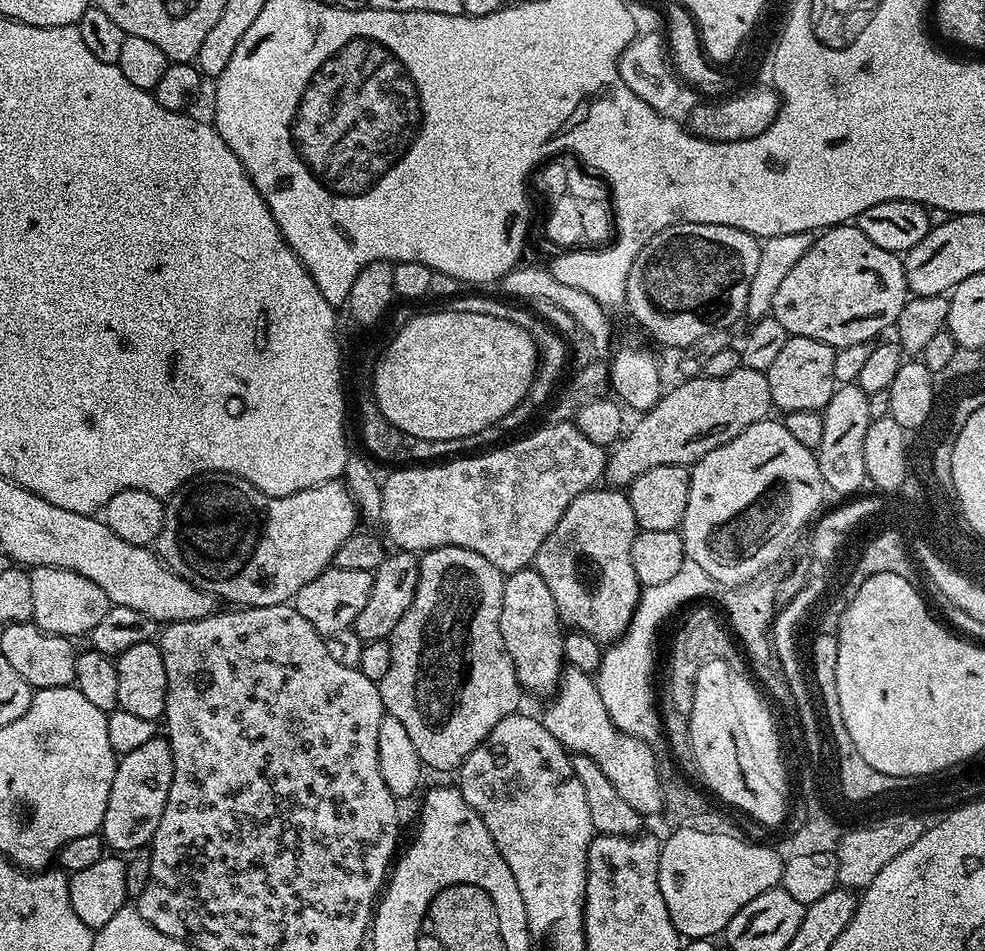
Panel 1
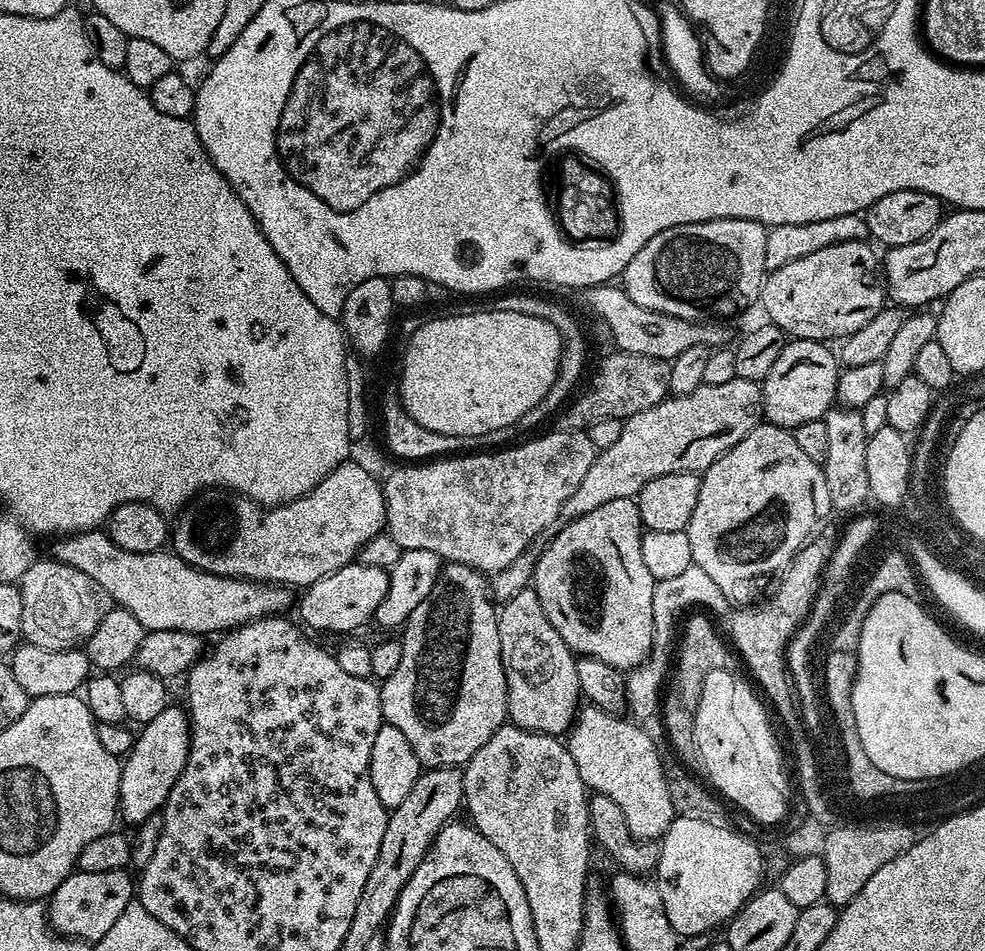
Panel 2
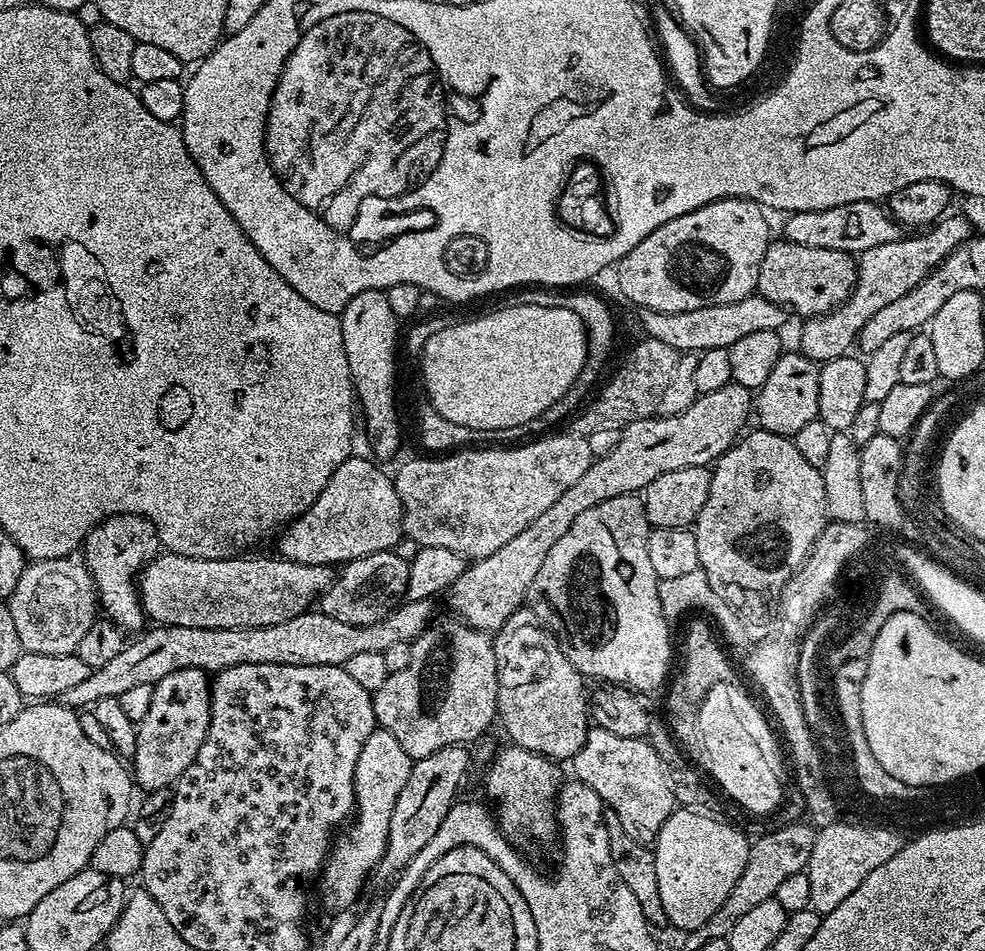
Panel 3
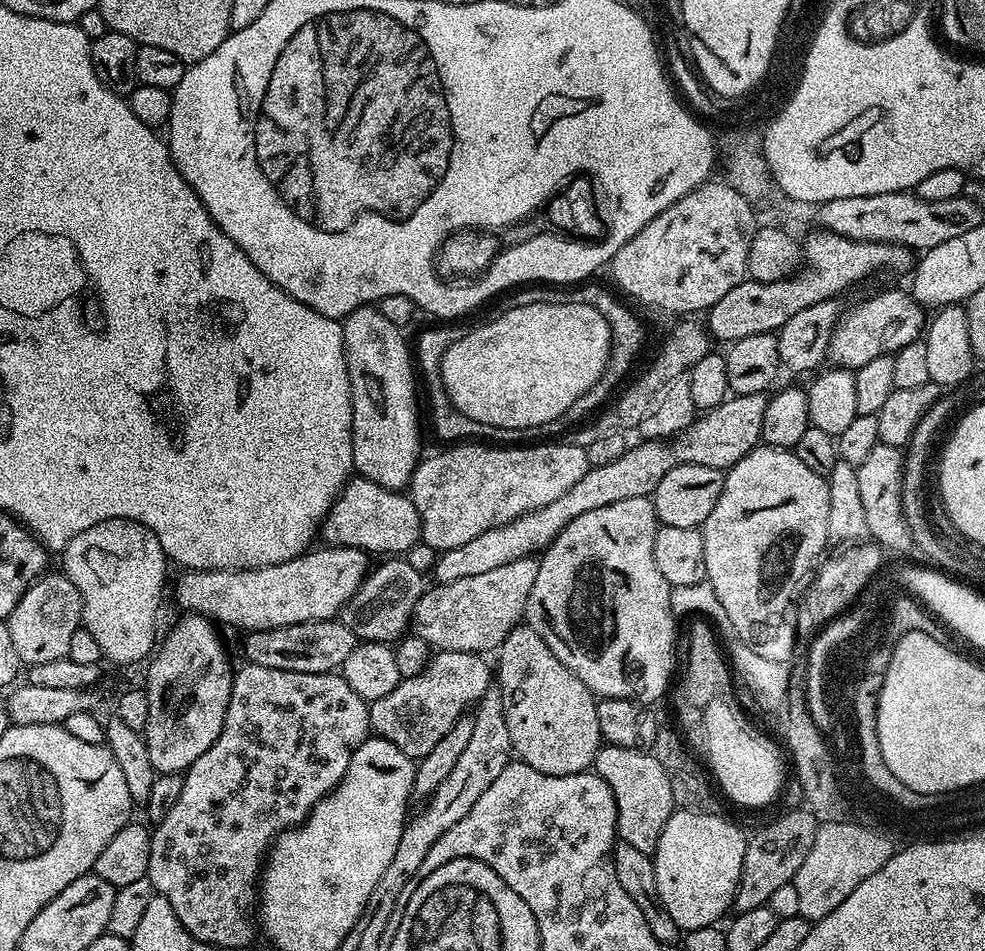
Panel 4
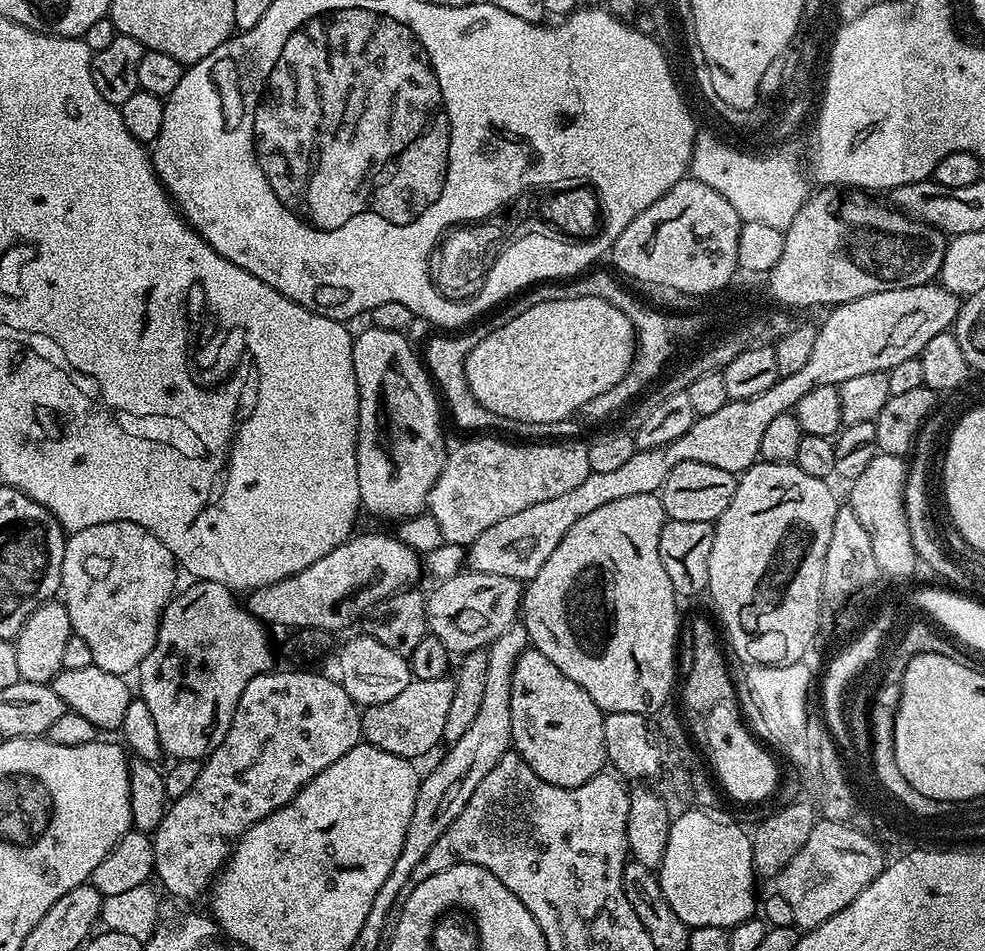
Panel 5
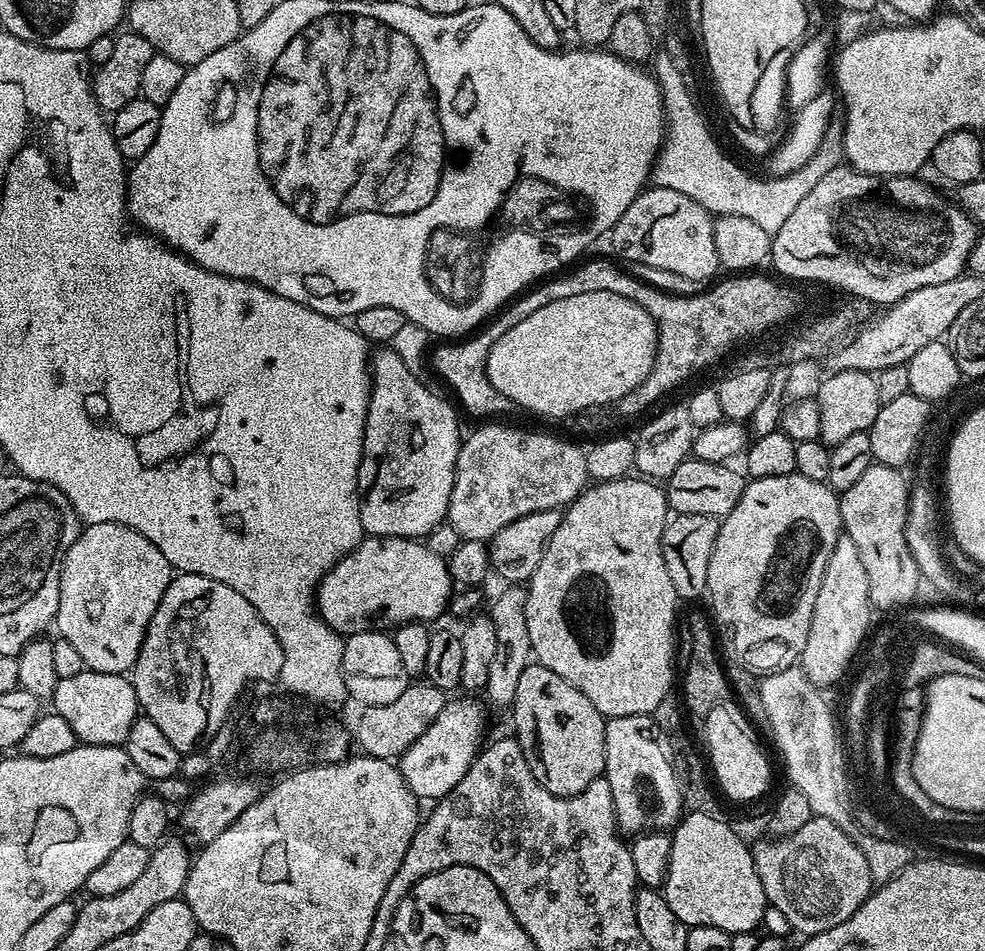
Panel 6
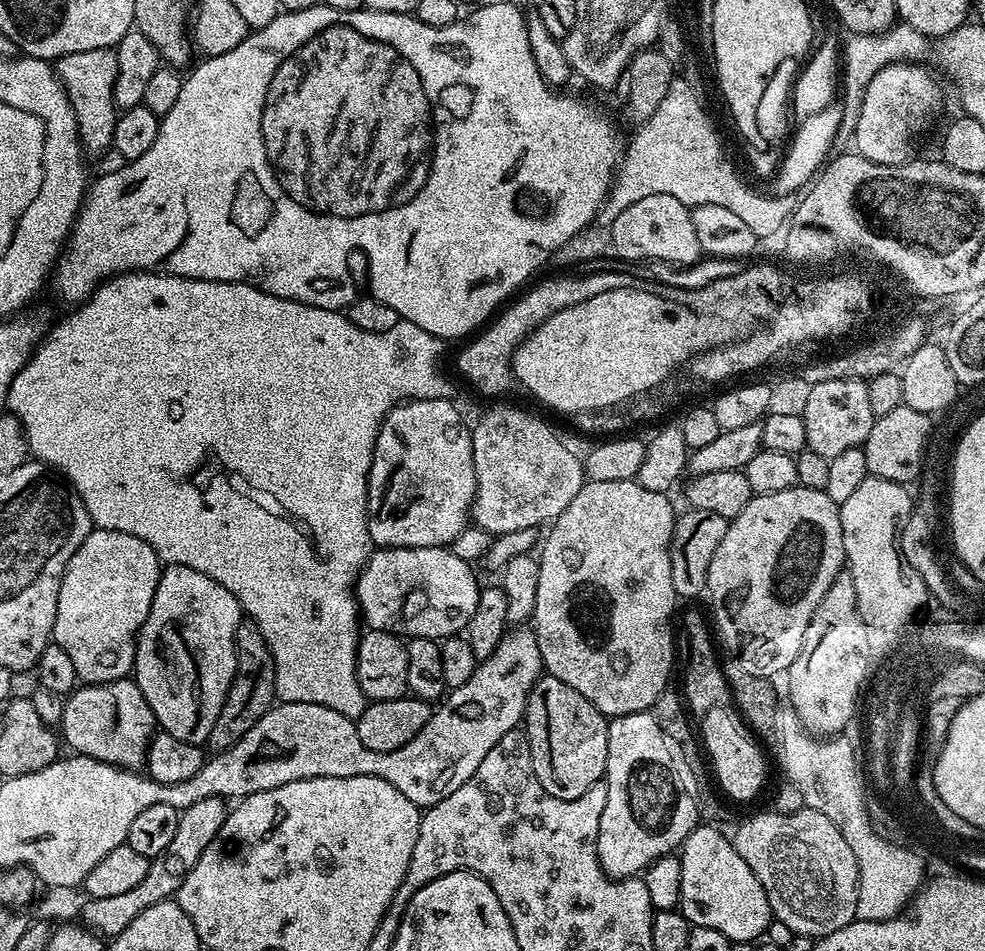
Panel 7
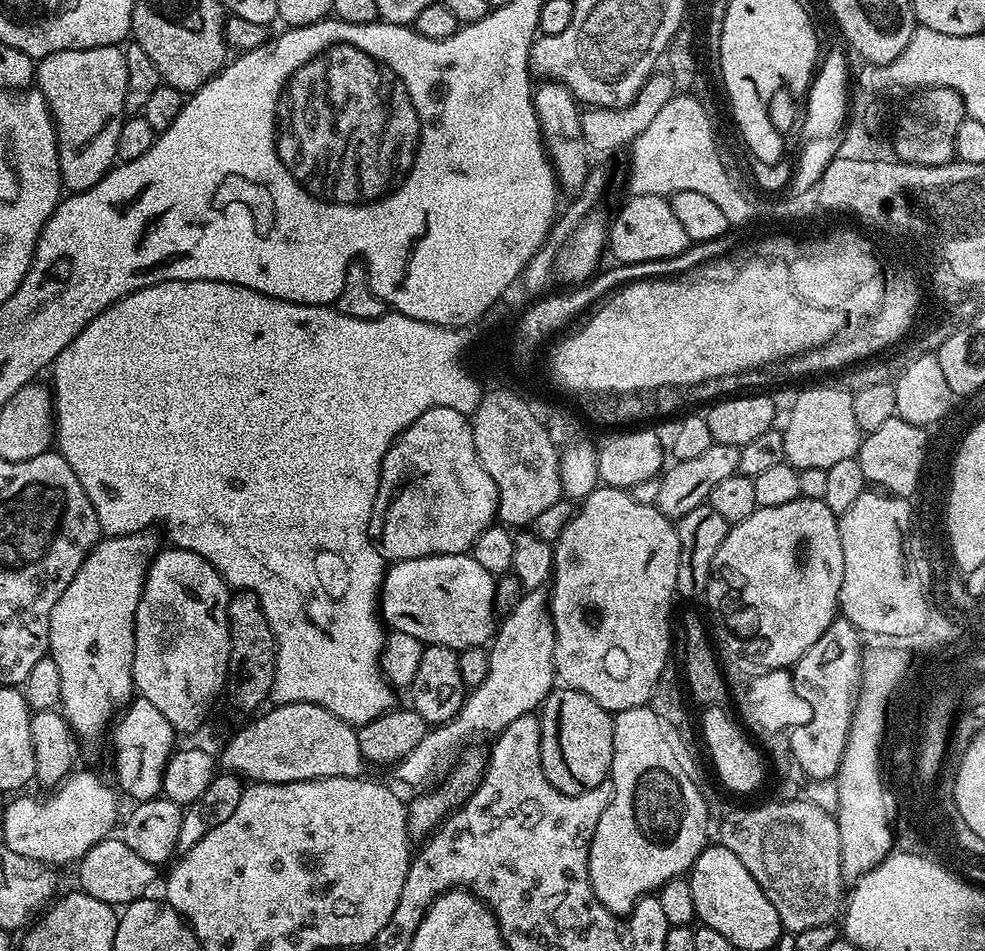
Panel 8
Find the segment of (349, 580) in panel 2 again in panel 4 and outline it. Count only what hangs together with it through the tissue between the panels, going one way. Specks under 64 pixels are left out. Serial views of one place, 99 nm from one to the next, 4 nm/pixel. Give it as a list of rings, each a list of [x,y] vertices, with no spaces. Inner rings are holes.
[[[388,558],[385,564],[371,569],[360,583],[360,588],[344,603],[344,624],[361,641],[388,644],[409,631],[412,615],[426,591],[425,573],[414,570],[403,558]]]

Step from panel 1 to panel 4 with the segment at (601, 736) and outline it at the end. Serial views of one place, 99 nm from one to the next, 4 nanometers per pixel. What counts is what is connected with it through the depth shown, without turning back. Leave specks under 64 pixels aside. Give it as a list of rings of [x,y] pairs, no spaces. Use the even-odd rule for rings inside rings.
[[[608,744],[596,755],[594,770],[612,787],[616,802],[616,830],[623,843],[649,854],[655,853],[662,830],[672,816],[674,805],[670,778],[651,751]]]

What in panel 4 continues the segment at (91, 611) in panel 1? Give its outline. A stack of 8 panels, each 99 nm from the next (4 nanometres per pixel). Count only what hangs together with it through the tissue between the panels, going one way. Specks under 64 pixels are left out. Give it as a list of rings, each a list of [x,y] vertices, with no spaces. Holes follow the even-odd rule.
[[[63,571],[51,572],[39,576],[28,587],[6,621],[14,650],[18,650],[18,658],[24,666],[65,659],[70,650],[70,637],[74,630],[82,627],[84,603],[74,582],[70,582]]]

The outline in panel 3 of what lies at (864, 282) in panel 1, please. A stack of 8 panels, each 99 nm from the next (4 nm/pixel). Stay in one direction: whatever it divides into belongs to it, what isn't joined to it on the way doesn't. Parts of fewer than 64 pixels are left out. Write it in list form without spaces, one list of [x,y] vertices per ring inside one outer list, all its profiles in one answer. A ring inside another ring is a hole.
[[[777,238],[769,243],[766,254],[762,254],[756,292],[789,313],[797,312],[800,318],[824,316],[848,299],[856,284],[857,267],[853,253],[814,250],[814,246],[798,246]]]

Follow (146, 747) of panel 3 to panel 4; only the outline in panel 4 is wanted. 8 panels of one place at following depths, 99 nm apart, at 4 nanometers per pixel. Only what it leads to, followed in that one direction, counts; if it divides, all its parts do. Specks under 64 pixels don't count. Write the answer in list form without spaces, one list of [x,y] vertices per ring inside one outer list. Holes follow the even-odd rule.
[[[184,614],[184,617],[168,632],[168,637],[159,641],[152,665],[148,668],[146,691],[150,702],[150,718],[144,727],[144,741],[150,750],[150,762],[154,762],[157,773],[183,773],[218,738],[224,725],[226,710],[230,702],[234,664],[228,661],[228,652],[216,633],[217,625],[206,616]]]

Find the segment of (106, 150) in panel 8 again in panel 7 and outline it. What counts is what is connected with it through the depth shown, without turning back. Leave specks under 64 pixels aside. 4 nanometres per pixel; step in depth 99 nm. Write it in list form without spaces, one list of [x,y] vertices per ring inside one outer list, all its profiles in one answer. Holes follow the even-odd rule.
[[[99,48],[61,56],[55,61],[54,71],[66,90],[68,101],[76,115],[81,149],[85,153],[109,151],[118,115],[114,102],[114,78],[118,78],[118,58],[115,51],[111,48]]]

